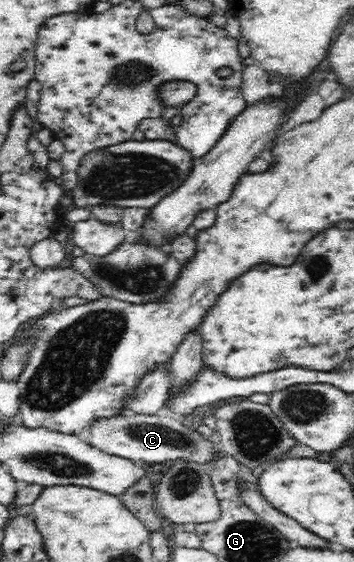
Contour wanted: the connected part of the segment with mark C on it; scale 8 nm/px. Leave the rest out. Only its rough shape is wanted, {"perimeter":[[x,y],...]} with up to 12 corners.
{"perimeter":[[167,416],[93,419],[95,449],[208,465],[218,446]]}

